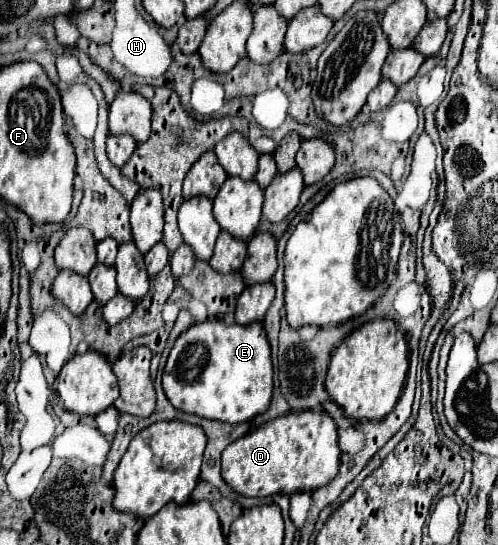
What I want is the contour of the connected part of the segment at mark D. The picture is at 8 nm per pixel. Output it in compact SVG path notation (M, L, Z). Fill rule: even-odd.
M289 412L231 442L223 450L221 474L223 480L243 496L289 496L295 492L313 492L329 484L337 476L339 458L337 426L327 412Z

